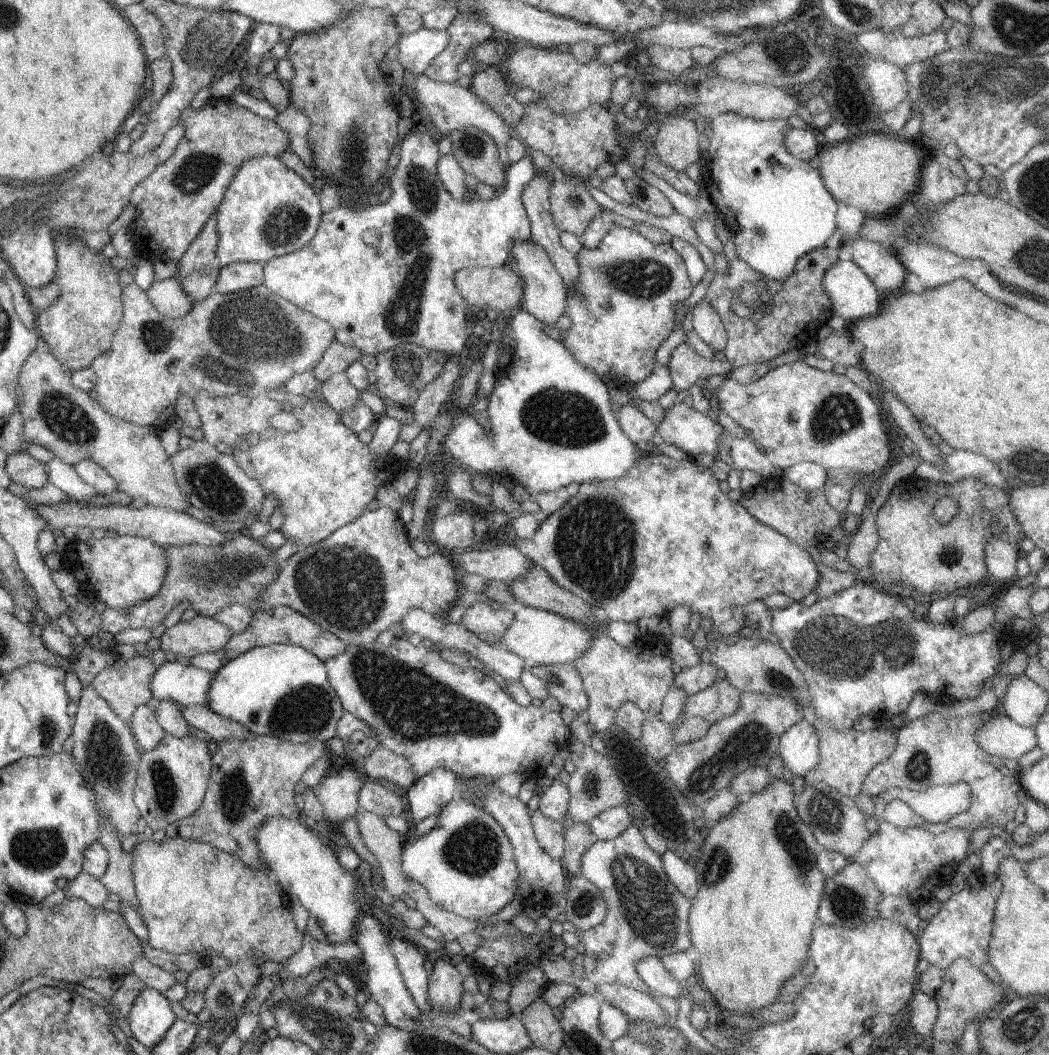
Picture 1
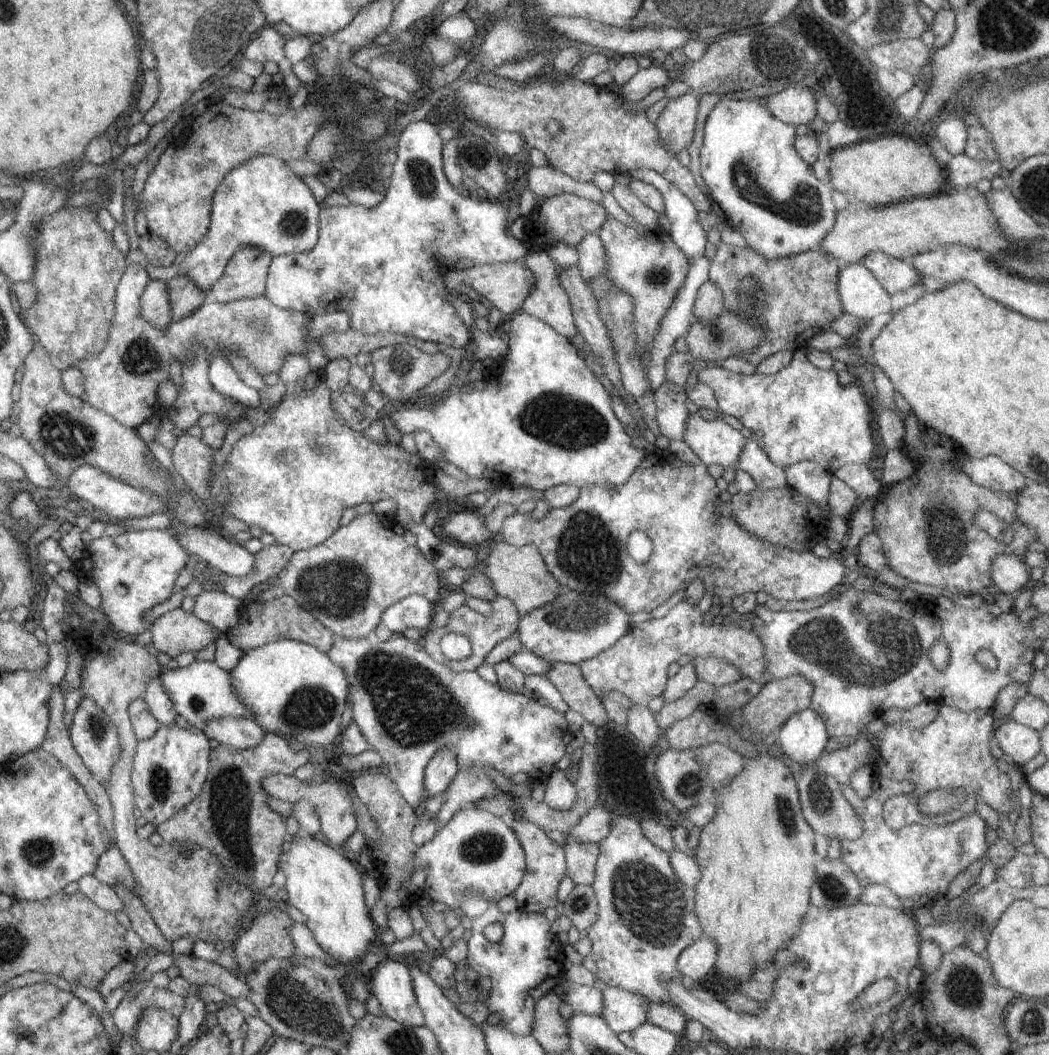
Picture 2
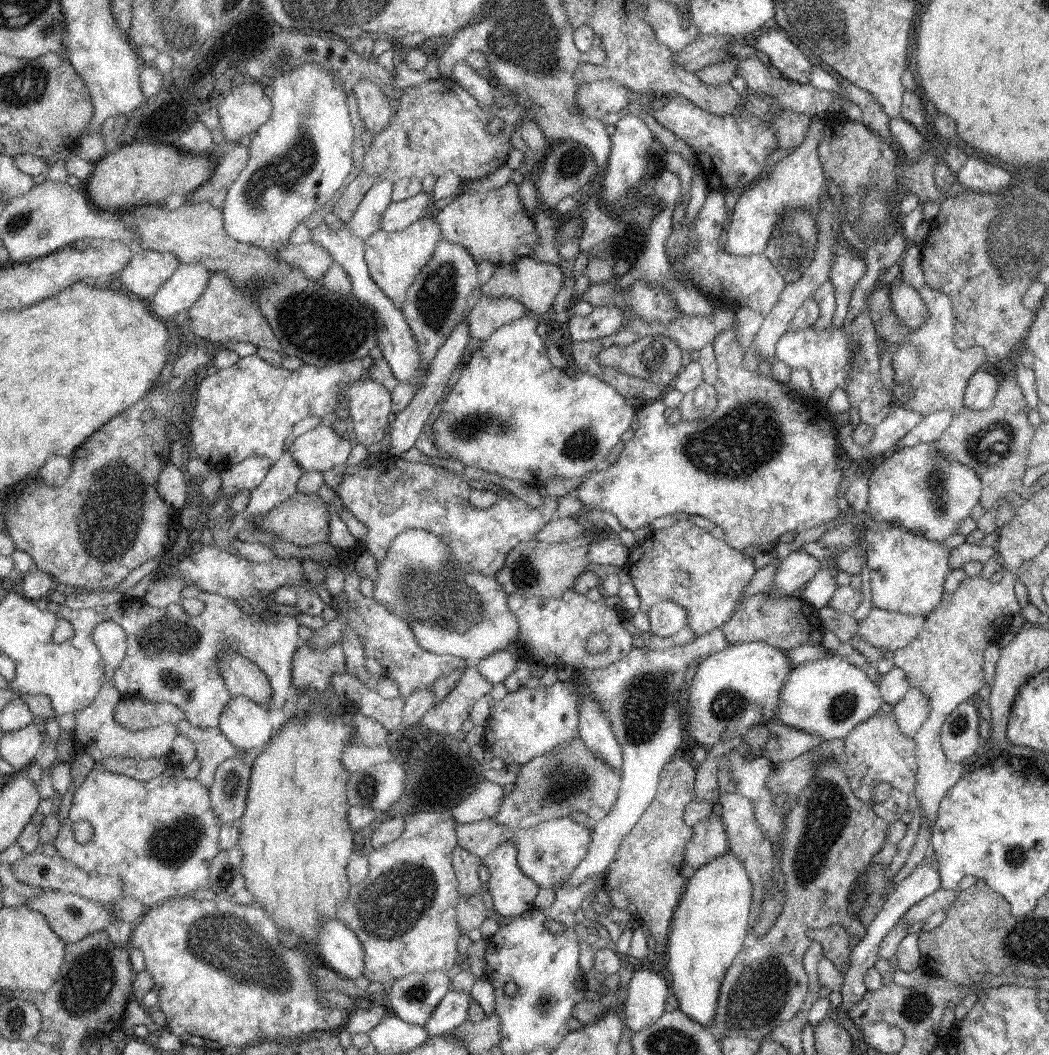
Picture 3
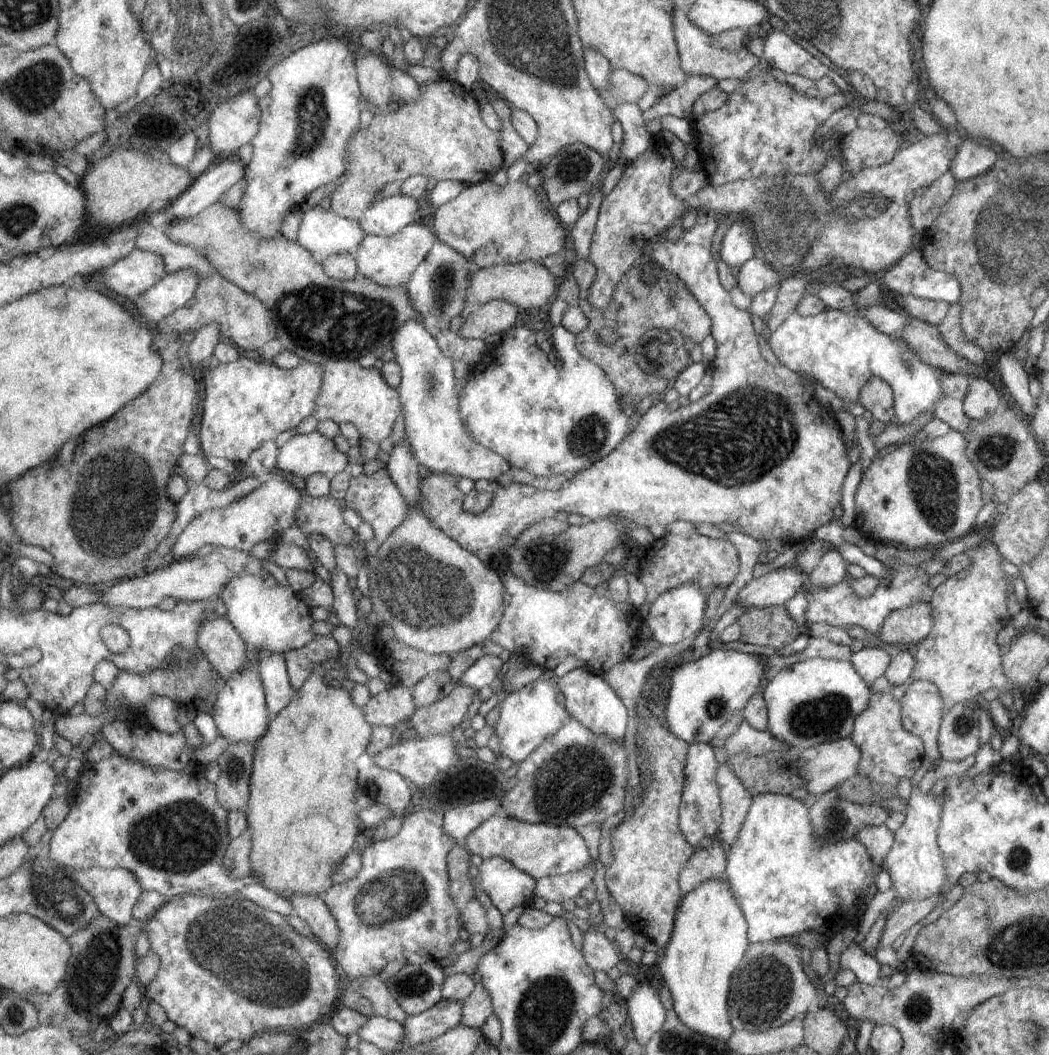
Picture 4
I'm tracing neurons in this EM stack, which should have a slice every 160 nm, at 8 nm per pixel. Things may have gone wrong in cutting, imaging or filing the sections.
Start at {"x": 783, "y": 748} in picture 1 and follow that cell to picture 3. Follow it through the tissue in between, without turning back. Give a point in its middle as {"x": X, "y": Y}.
{"x": 245, "y": 725}

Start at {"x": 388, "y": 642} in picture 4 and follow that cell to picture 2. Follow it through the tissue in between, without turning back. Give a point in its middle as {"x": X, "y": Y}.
{"x": 636, "y": 666}

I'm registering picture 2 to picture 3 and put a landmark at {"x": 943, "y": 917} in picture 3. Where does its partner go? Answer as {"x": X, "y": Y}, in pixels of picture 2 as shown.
{"x": 105, "y": 917}

